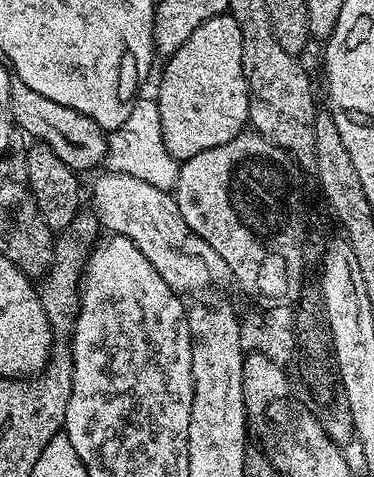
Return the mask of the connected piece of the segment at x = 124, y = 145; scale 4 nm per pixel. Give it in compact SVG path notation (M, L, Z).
M138 97L133 103L127 122L120 129L116 129L107 142L105 166L108 171L126 173L165 191L176 187L179 162L163 142L162 123L159 122L158 104L154 97Z

